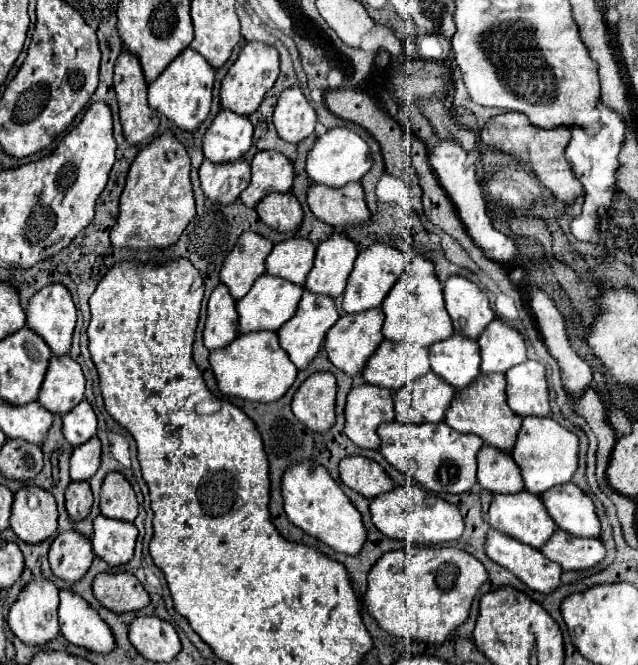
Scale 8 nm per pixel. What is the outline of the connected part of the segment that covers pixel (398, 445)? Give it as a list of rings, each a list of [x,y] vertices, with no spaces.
[[[392,421],[378,427],[378,437],[384,459],[434,493],[464,493],[476,483],[476,453],[484,443],[472,433],[456,433],[444,421],[424,425]]]

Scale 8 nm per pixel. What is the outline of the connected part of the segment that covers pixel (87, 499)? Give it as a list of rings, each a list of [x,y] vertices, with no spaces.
[[[72,481],[66,489],[66,511],[72,521],[80,521],[90,513],[92,491],[86,481]]]

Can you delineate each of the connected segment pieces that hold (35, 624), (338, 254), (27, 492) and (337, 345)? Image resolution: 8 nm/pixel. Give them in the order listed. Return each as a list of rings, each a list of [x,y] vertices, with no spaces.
[[[44,577],[32,579],[18,595],[14,605],[8,611],[8,625],[14,631],[14,635],[24,641],[26,645],[44,645],[52,639],[58,637],[60,627],[58,627],[58,587]]]
[[[332,233],[316,249],[316,259],[312,271],[308,273],[306,289],[330,297],[342,295],[356,255],[358,249],[352,239],[344,233]]]
[[[36,485],[22,487],[14,493],[10,527],[24,543],[40,543],[58,533],[58,511],[52,493]]]
[[[372,309],[372,313],[356,313],[356,317],[352,315],[342,315],[336,325],[332,325],[332,329],[328,329],[328,337],[324,339],[324,349],[328,351],[330,361],[342,369],[344,373],[358,375],[364,369],[364,361],[368,361],[368,357],[378,349],[380,341],[384,339],[382,335],[382,321],[384,321],[384,313],[382,309]]]

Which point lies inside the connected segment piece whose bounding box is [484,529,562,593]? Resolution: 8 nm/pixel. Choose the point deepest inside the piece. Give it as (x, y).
(528, 564)

